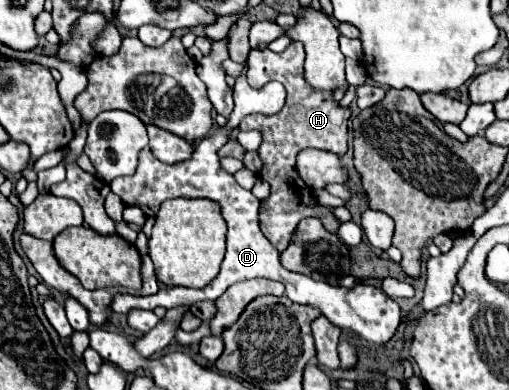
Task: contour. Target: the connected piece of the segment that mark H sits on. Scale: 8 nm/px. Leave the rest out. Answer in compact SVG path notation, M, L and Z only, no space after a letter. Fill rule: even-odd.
M293 41L281 54L271 52L269 48L261 50L251 50L247 58L247 82L251 88L263 88L271 80L279 80L285 90L287 90L287 100L281 110L275 116L263 116L263 114L249 114L241 120L241 130L259 130L263 134L263 142L259 146L259 158L263 162L259 170L259 178L269 182L271 194L261 200L259 206L259 226L261 232L271 240L271 244L283 252L293 234L297 224L303 218L315 216L323 222L323 226L331 232L337 234L341 222L333 216L331 208L325 208L317 202L313 196L311 188L301 180L297 168L295 168L295 158L303 148L317 148L317 150L327 150L337 156L347 152L347 122L351 116L349 106L341 106L339 102L333 100L333 92L325 90L315 90L307 84L304 74L305 51L304 46L299 41Z

